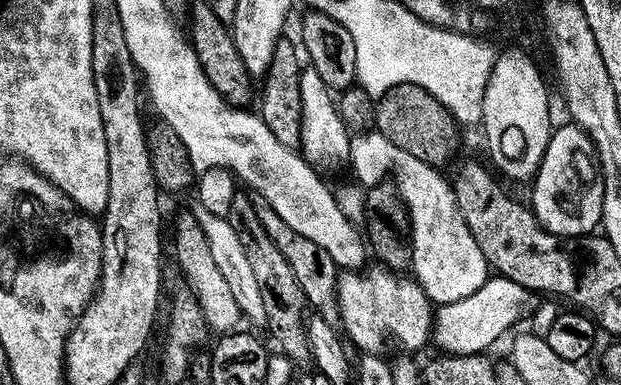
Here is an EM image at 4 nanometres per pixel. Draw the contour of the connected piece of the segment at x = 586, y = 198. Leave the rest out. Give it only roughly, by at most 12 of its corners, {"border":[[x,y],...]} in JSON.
{"border":[[552,129],[531,207],[556,236],[601,224],[604,178],[592,138]]}

